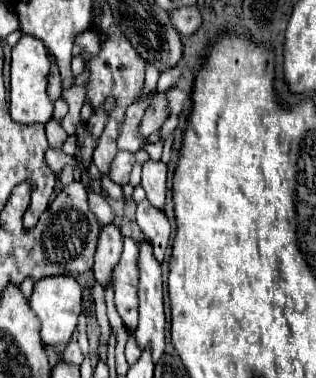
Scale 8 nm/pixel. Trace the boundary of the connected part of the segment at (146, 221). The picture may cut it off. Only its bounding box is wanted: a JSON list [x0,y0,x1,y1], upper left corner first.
[137,200,171,262]

